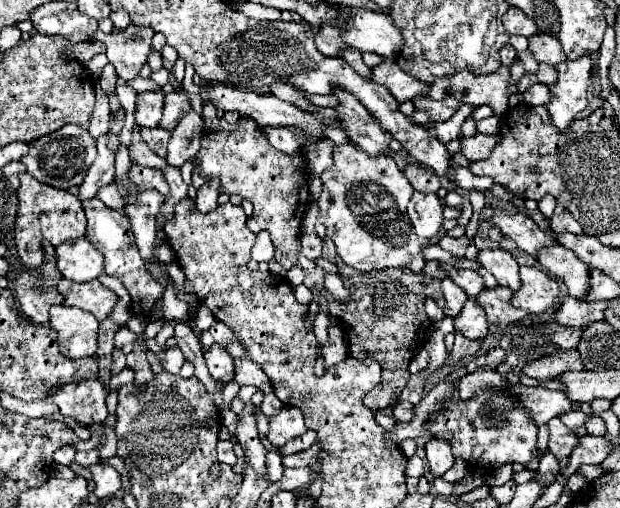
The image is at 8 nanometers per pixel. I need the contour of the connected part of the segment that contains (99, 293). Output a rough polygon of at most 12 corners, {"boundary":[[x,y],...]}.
{"boundary":[[61,278],[67,306],[97,320],[109,316],[117,294],[99,280],[77,284]]}

